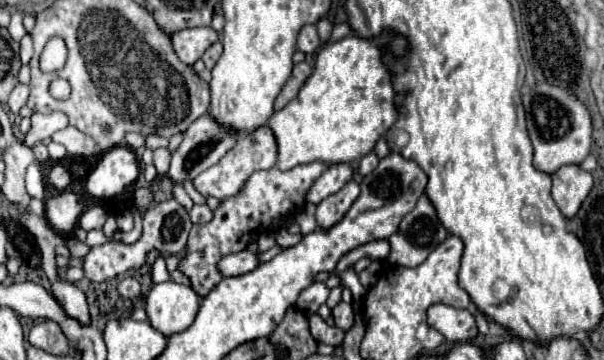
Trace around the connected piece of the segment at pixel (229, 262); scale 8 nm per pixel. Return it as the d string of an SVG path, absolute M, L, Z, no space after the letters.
M241 250L241 252L235 252L235 254L223 256L219 260L219 272L223 276L241 276L245 272L251 272L257 264L259 264L259 260L255 258L253 252Z

